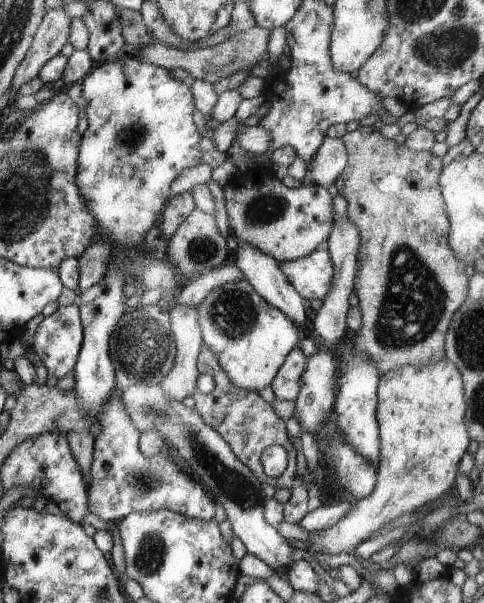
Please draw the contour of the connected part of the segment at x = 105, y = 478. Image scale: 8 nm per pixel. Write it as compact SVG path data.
M116 389L97 413L100 433L95 439L93 461L90 466L87 494L89 512L115 523L131 512L169 510L200 519L215 521L215 501L206 488L178 470L178 465L166 455L146 457L139 449L140 431L134 427L122 399L122 390Z

